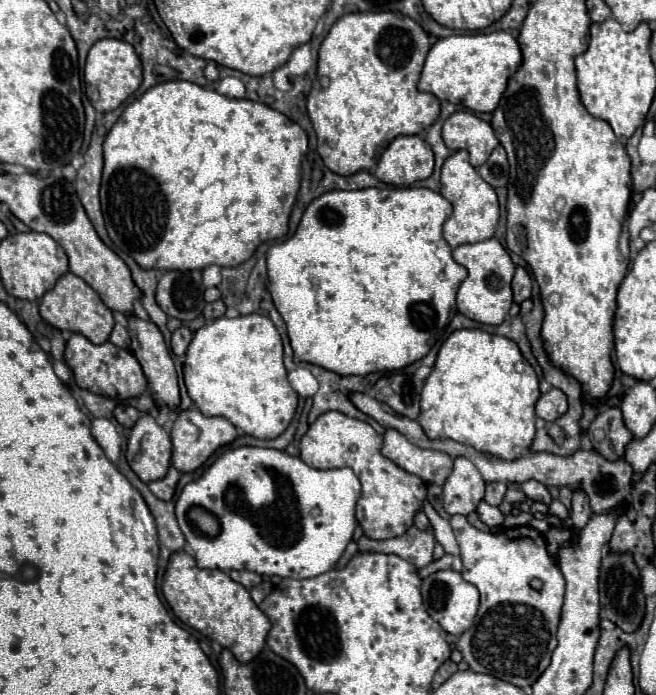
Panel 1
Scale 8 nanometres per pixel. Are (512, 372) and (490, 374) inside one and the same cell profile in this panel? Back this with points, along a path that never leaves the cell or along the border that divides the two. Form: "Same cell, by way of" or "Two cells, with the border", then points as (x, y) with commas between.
Same cell, by way of (505, 379)

